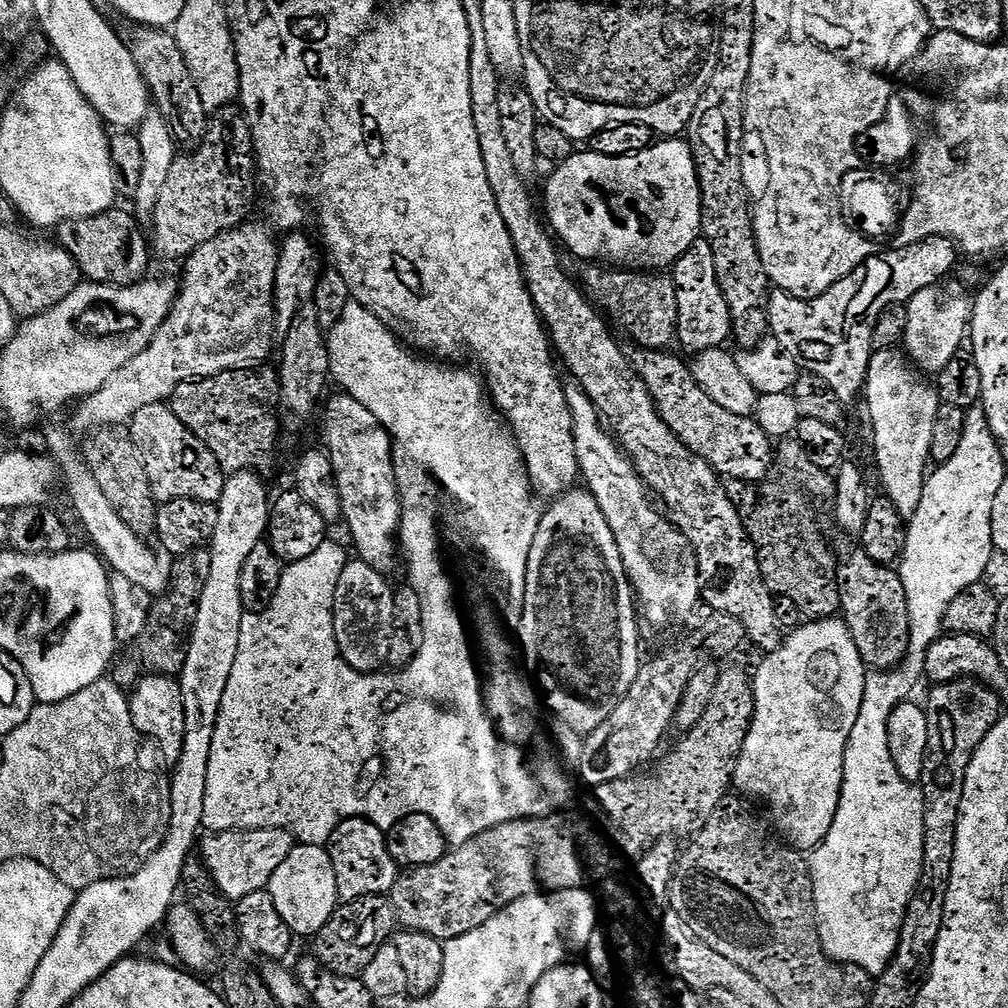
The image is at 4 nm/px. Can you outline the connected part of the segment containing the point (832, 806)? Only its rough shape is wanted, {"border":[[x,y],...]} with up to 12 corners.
{"border":[[843,619],[751,673],[734,788],[830,834],[866,665]]}

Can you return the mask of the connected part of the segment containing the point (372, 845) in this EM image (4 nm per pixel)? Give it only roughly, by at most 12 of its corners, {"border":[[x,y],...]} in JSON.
{"border":[[344,820],[328,857],[337,901],[391,893],[398,866],[385,833]]}

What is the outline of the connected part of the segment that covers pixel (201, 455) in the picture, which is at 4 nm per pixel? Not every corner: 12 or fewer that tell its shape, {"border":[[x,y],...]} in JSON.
{"border":[[171,407],[126,432],[156,503],[215,505],[226,476]]}

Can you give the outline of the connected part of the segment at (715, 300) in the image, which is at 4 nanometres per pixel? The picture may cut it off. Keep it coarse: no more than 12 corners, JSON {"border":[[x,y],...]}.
{"border":[[700,238],[671,265],[675,339],[724,348],[732,315]]}

